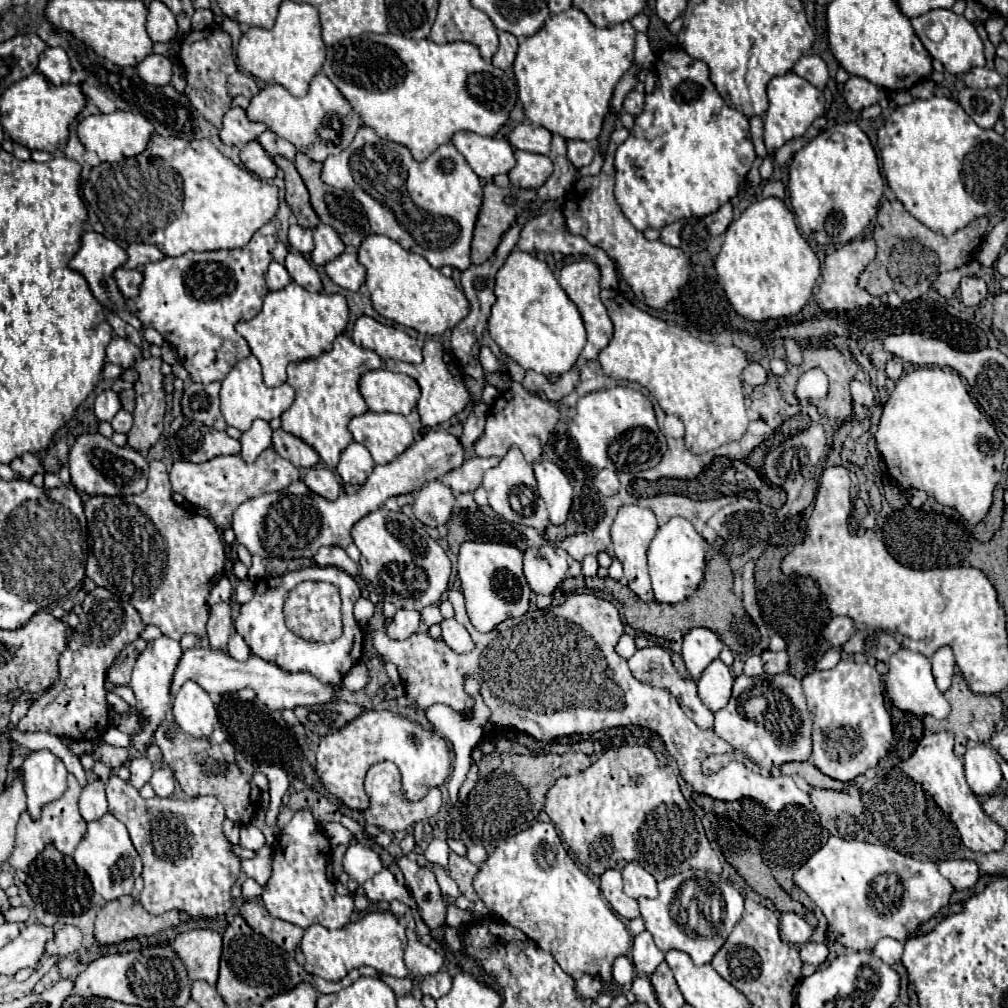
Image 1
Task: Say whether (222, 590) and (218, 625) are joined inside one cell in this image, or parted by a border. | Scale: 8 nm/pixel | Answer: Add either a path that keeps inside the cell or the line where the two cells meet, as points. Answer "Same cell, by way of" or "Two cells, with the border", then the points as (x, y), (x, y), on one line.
Two cells, with the border (210, 607), (215, 606), (215, 604), (219, 604), (221, 602), (225, 602), (225, 600), (233, 600)

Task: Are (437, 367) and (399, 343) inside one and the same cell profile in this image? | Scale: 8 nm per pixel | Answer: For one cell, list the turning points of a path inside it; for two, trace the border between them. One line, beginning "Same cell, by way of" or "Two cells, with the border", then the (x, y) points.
Two cells, with the border (384, 361), (393, 359), (402, 360), (403, 362), (408, 362), (416, 365), (420, 364), (422, 362), (421, 345)

